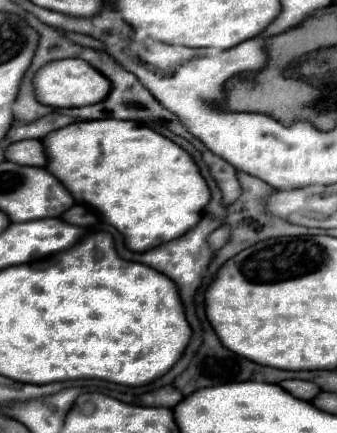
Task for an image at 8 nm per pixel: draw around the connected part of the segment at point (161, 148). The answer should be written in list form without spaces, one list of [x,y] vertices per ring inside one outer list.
[[[96,119],[96,121],[76,121],[62,129],[48,133],[42,139],[46,151],[46,169],[62,181],[62,185],[70,191],[76,203],[84,203],[94,207],[102,221],[116,227],[124,243],[130,251],[146,251],[162,241],[170,241],[172,237],[180,237],[202,219],[204,207],[210,201],[210,191],[206,181],[202,179],[192,157],[152,131],[150,127],[142,127],[136,121],[120,121],[120,119]]]

